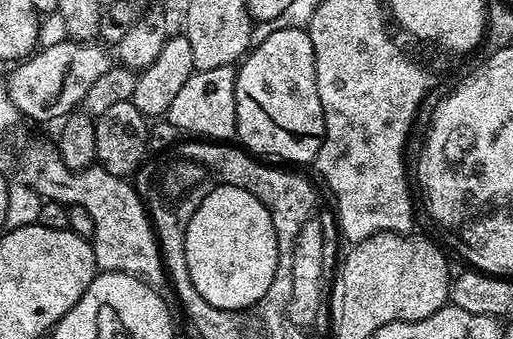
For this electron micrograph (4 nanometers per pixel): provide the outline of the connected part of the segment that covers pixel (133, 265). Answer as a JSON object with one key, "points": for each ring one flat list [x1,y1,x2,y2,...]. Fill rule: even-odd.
{"points":[[32,141,20,153,19,180,28,188,40,194,41,198,49,201,59,201,62,205,77,205,90,211,90,219,96,224,96,235,92,250,96,256,96,268,104,273,129,273,137,279,148,282,156,287,166,277,164,262,160,259,160,246,156,243,156,230,144,208,144,203,136,189,125,178,110,175,110,171,99,167,90,169,71,169,62,163,59,148,48,141]]}

